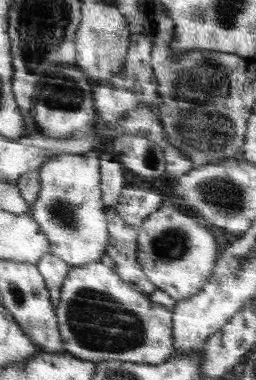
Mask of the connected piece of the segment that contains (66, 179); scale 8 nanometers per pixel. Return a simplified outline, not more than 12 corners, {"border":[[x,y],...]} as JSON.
{"border":[[98,155],[38,167],[29,213],[71,268],[100,263],[109,220]]}

